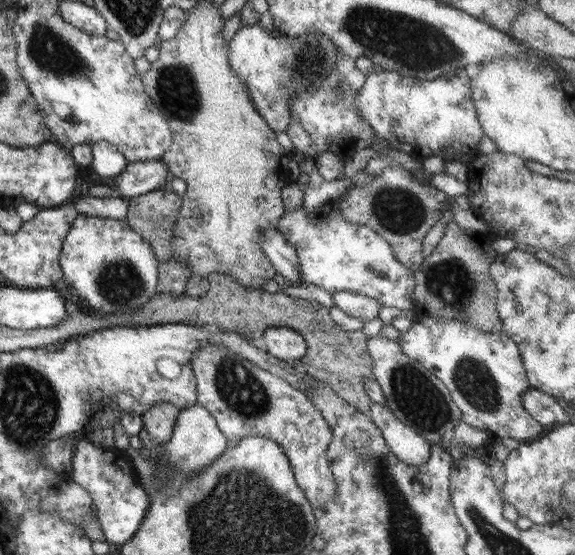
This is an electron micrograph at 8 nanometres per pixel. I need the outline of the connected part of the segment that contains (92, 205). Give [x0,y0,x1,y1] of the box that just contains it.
[72,196,128,220]

